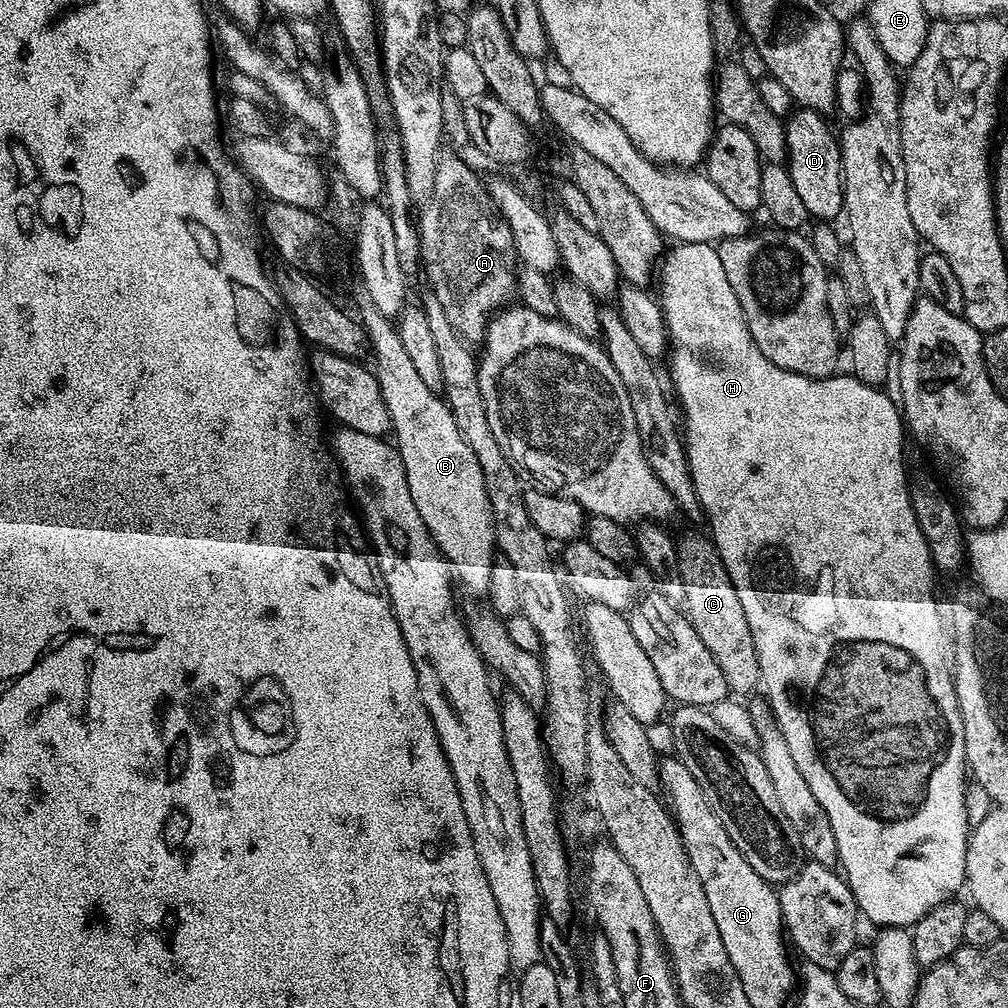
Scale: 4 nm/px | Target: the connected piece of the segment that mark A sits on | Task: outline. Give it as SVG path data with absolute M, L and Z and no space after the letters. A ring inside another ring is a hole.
M445 155L437 166L434 174L434 186L431 194L429 194L424 208L418 212L418 229L420 234L420 261L422 263L423 273L428 274L428 282L432 286L430 288L431 295L438 298L438 302L442 302L442 310L446 310L446 318L450 318L450 326L454 326L454 330L466 342L483 341L484 333L488 331L488 321L492 319L497 310L503 309L509 303L511 296L517 295L517 269L518 257L514 246L514 238L510 234L510 228L497 213L496 206L492 202L492 195L489 194L485 181L479 180L462 161L456 156Z

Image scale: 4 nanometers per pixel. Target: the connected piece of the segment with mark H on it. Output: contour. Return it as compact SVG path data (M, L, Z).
M677 243L667 249L662 263L658 268L658 280L660 276L660 292L658 291L658 303L660 310L664 314L664 326L668 329L670 341L670 356L672 352L672 388L676 391L676 396L680 399L680 408L684 411L684 422L682 418L682 435L685 454L688 456L690 474L693 476L694 488L700 498L703 508L703 515L706 517L706 524L712 527L710 539L716 545L716 549L721 554L722 562L725 563L726 572L730 576L734 590L737 591L738 599L742 602L746 619L750 624L750 634L754 634L754 650L758 650L758 662L760 663L760 682L763 693L766 695L769 708L776 718L776 725L782 730L782 738L786 738L786 746L790 746L790 754L794 754L794 762L798 762L798 770L802 770L802 778L806 778L806 783L810 790L814 790L814 798L822 802L822 810L830 818L830 826L834 826L834 838L836 839L836 855L839 867L848 881L850 890L856 899L857 909L862 913L865 920L877 920L877 925L891 926L893 928L903 928L911 926L920 921L923 916L934 906L944 904L947 900L953 899L957 895L956 891L963 889L966 884L964 867L966 866L966 854L968 853L968 838L970 835L970 825L968 823L968 807L964 801L966 791L966 761L964 759L964 735L962 734L962 714L958 706L958 694L956 693L956 682L953 669L950 667L949 653L942 653L940 644L937 644L936 620L940 614L937 601L928 595L929 569L933 565L932 552L928 550L928 544L922 539L920 534L920 523L916 521L915 510L912 508L912 496L908 492L908 476L904 473L904 436L906 437L906 424L902 419L901 409L897 401L887 396L876 384L864 384L851 374L837 374L827 376L825 380L812 380L802 374L794 374L790 370L782 370L758 350L750 330L746 326L746 318L742 314L742 306L738 306L738 298L730 286L730 278L726 278L726 270L722 270L722 258L718 258L715 247L711 244L685 244Z

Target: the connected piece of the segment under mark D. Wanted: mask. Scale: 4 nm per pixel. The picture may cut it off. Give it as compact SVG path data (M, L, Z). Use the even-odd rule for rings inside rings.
M797 107L787 117L784 125L788 147L786 167L809 217L820 222L832 222L844 210L844 171L837 133L834 128L832 132L831 126L824 120L827 119L821 113L802 107Z

